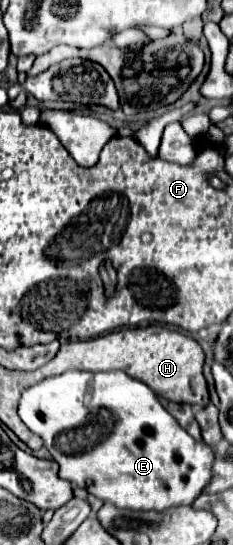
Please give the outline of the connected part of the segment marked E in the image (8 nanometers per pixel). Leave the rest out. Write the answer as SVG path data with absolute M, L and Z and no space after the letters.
M66 371L48 377L22 393L18 415L32 433L42 437L44 447L60 465L58 475L62 479L76 483L102 501L114 503L118 509L164 511L178 505L192 505L210 485L214 451L204 441L190 437L160 405L156 393L124 371Z

